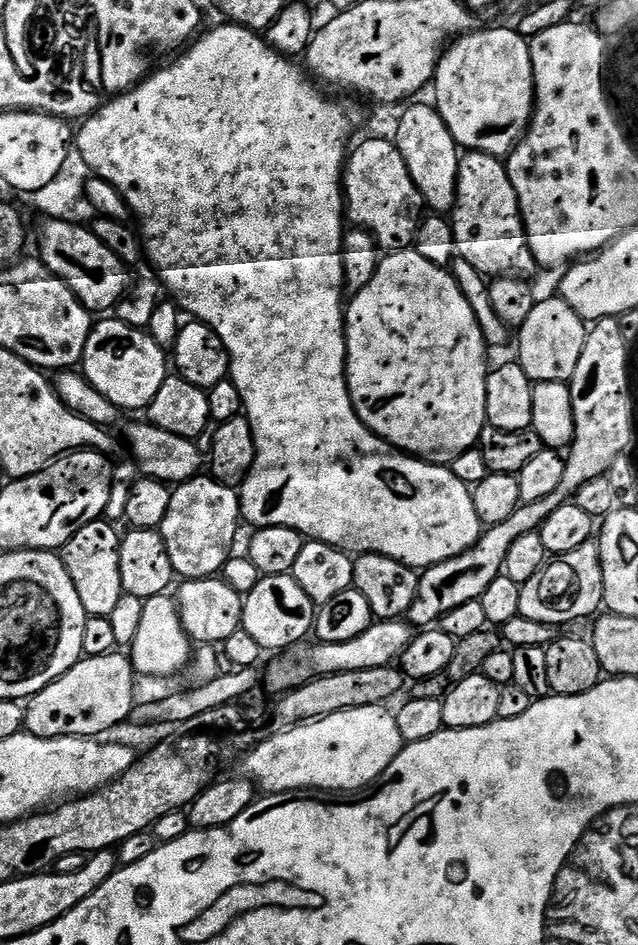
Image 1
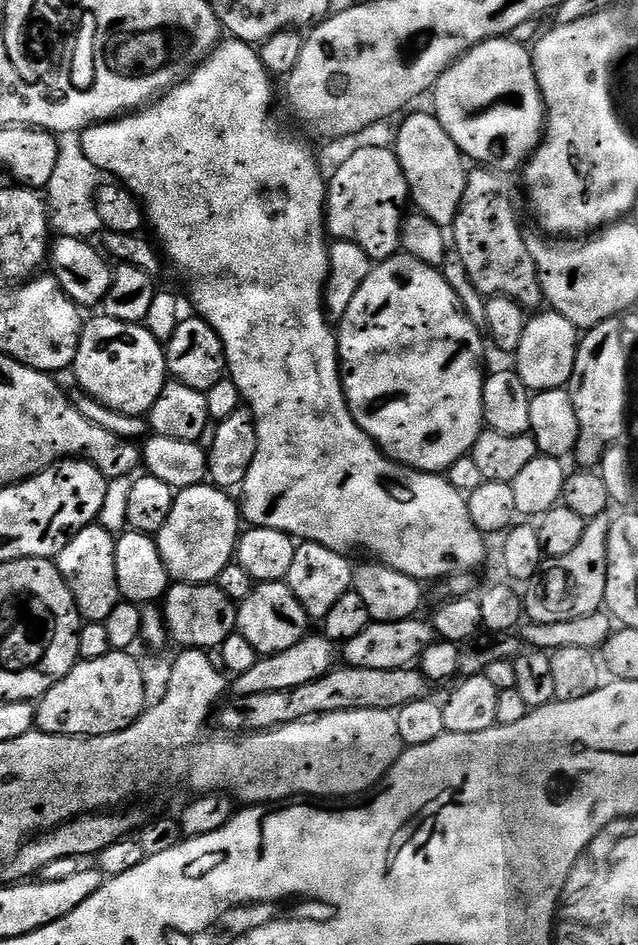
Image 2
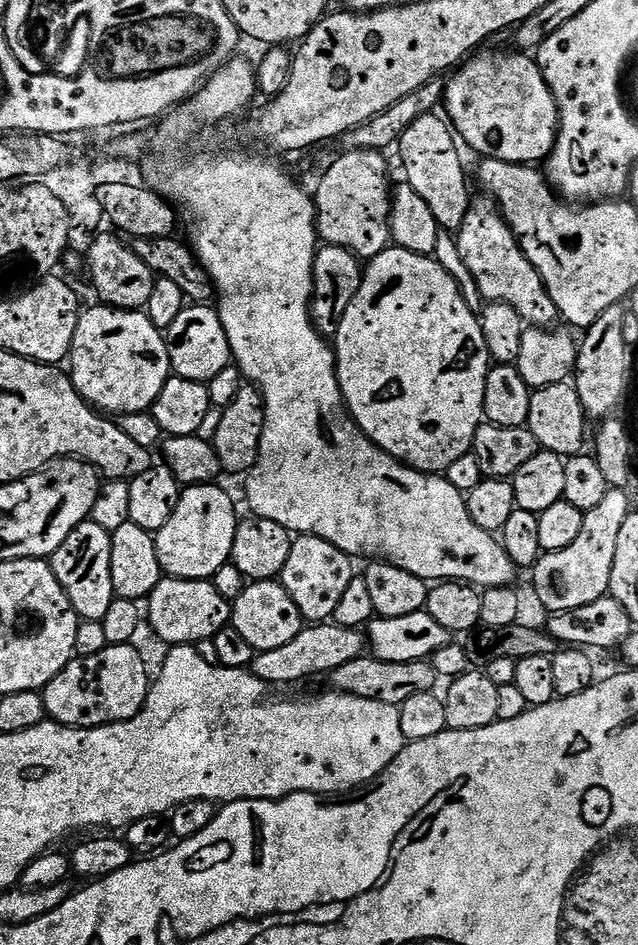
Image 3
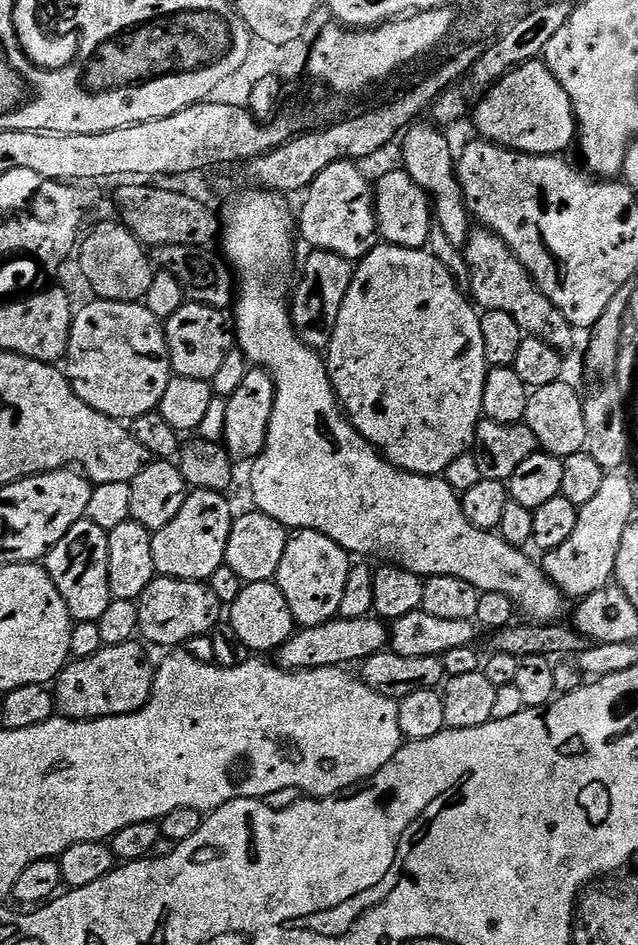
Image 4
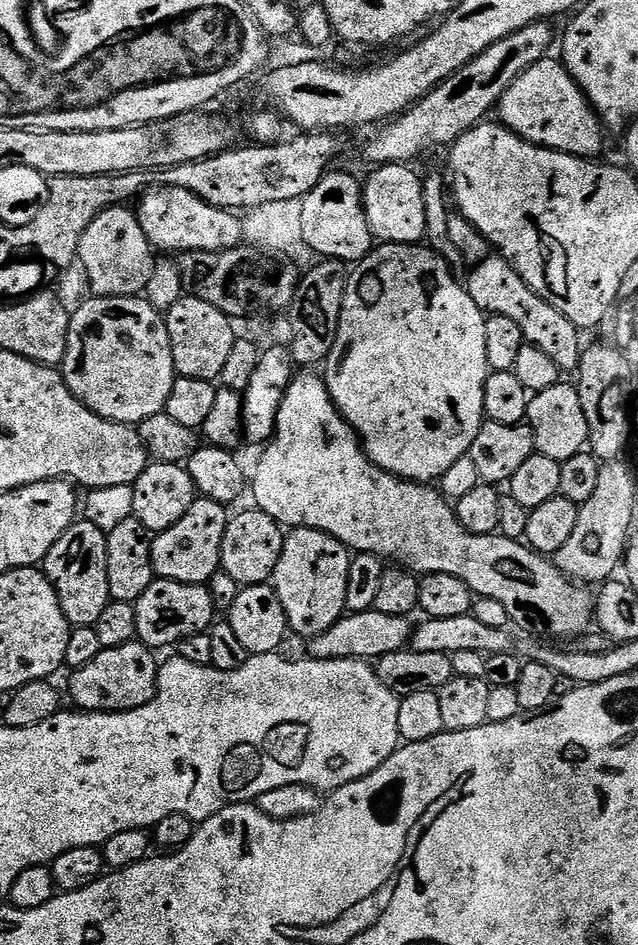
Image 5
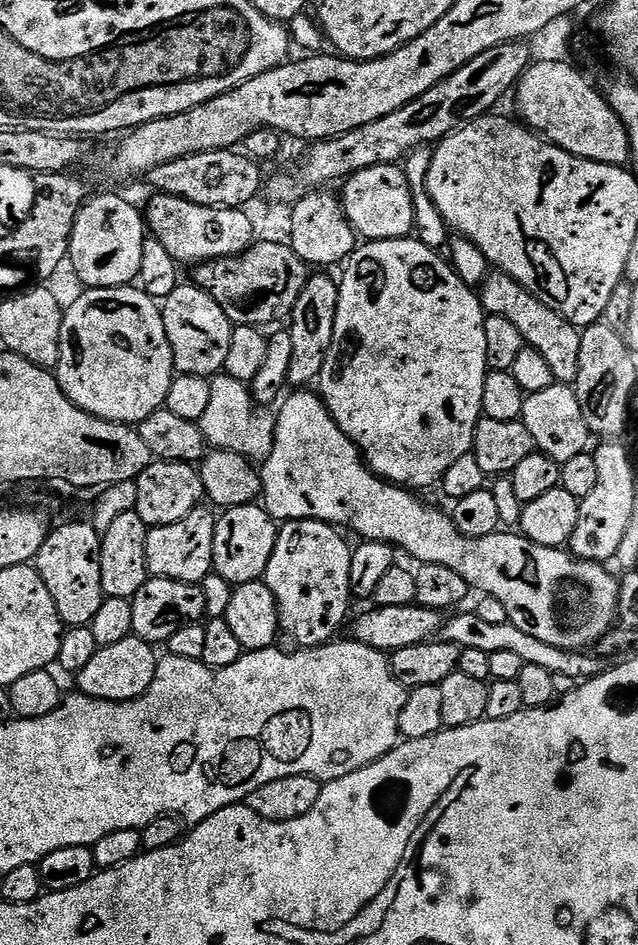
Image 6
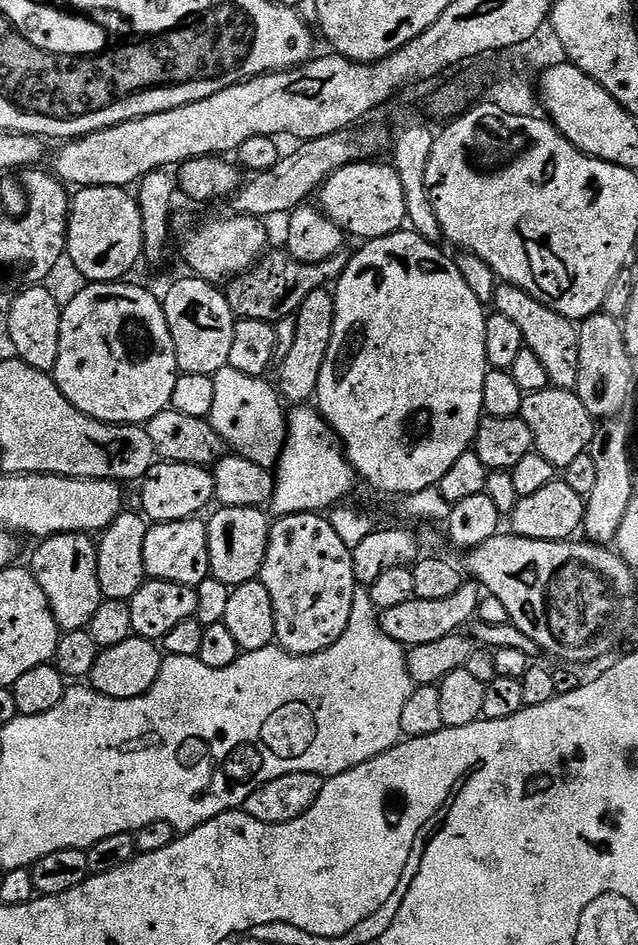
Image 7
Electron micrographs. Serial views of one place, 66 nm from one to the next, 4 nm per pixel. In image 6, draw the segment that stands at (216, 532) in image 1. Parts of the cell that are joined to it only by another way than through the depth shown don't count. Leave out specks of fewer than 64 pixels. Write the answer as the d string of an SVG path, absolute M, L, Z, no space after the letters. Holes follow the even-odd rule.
M207 507L195 508L182 522L170 526L148 529L146 538L146 562L152 576L170 578L187 584L200 584L206 577L213 575L214 534L216 533L215 515L207 512Z

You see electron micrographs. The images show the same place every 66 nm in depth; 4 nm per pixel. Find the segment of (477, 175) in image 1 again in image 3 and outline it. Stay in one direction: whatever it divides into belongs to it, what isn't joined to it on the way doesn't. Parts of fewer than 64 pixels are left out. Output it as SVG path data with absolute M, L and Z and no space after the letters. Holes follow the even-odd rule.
M480 194L477 200L475 197L469 203L466 219L455 237L462 262L466 262L468 276L485 296L485 301L514 306L514 310L522 314L524 323L528 326L546 328L555 325L555 320L561 319L559 310L554 306L554 298L550 298L538 270L534 270L530 258L526 258L526 254L520 249L520 241L500 213L500 205L491 196Z

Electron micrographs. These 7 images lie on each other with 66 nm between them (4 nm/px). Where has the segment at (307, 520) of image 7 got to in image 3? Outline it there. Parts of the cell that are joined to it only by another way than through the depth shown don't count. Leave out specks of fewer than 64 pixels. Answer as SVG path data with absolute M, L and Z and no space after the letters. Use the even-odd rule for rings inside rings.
M297 535L290 546L290 558L286 558L286 566L278 579L290 598L294 598L294 606L298 606L305 621L328 622L332 620L334 610L338 610L338 602L342 602L342 594L346 594L346 586L350 586L354 578L352 564L353 557L338 550L338 546L317 536Z

